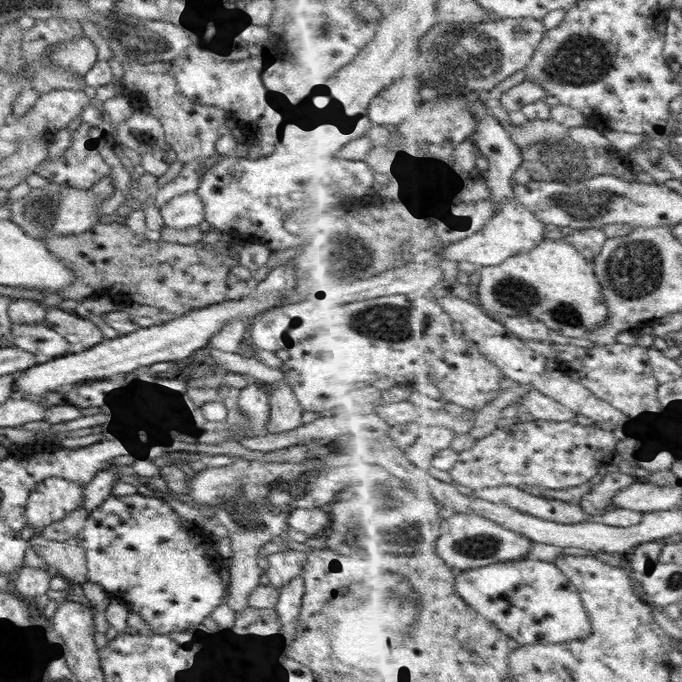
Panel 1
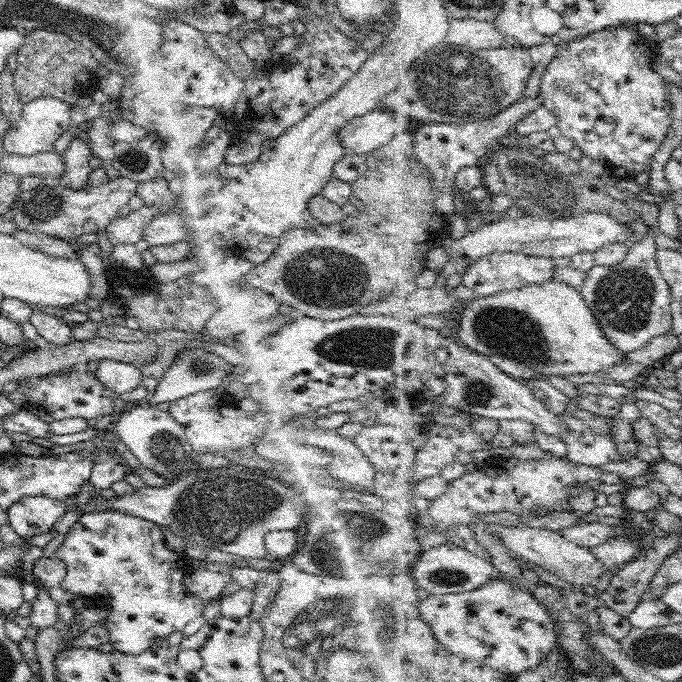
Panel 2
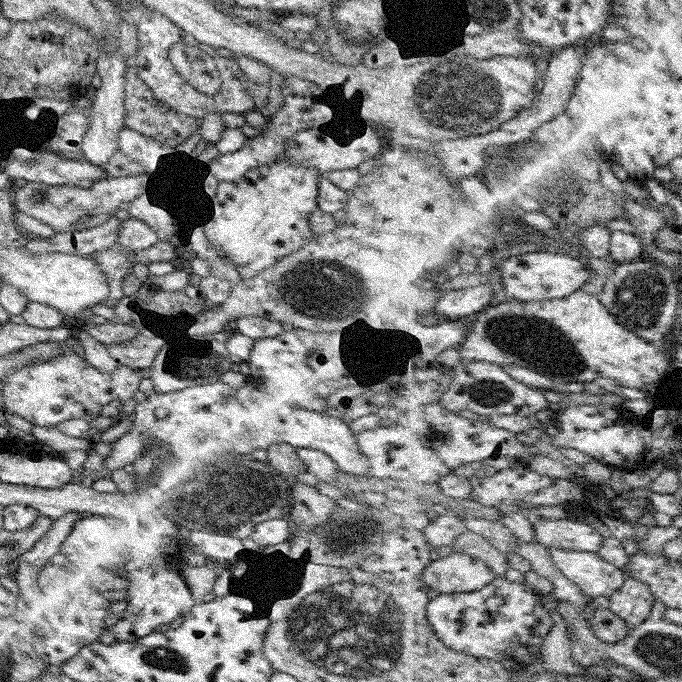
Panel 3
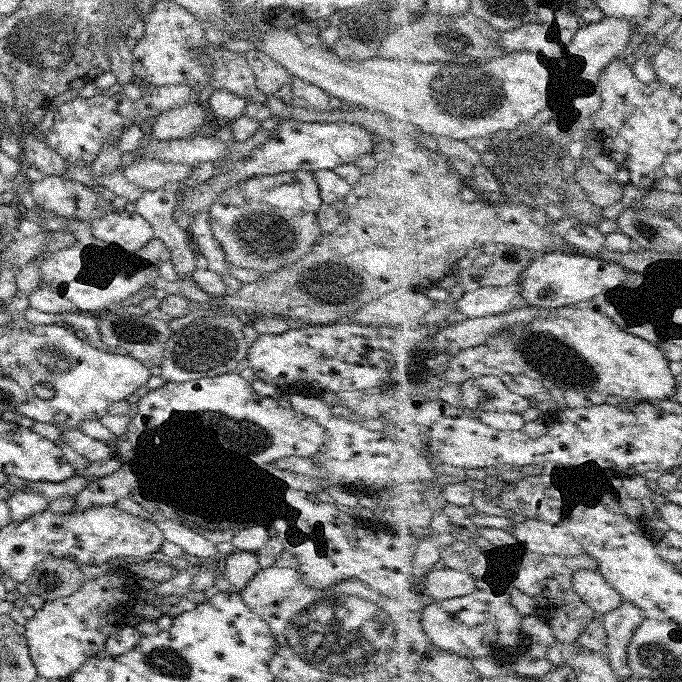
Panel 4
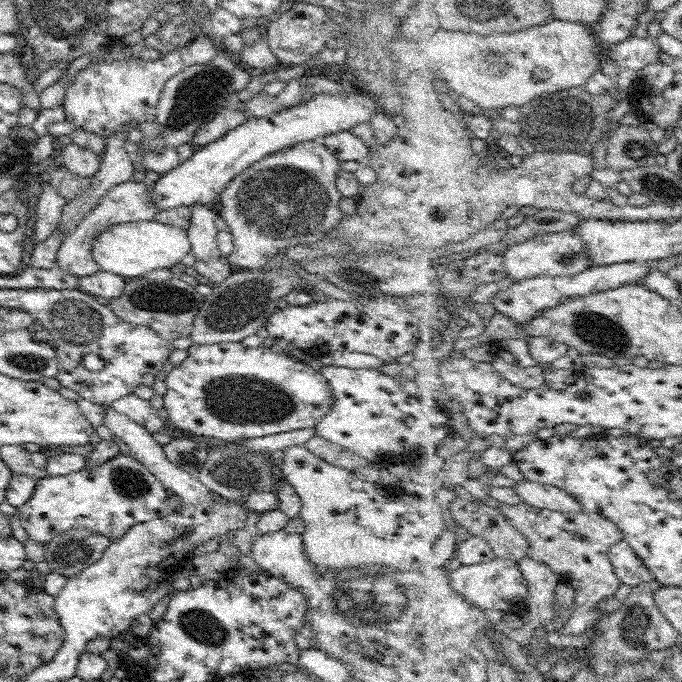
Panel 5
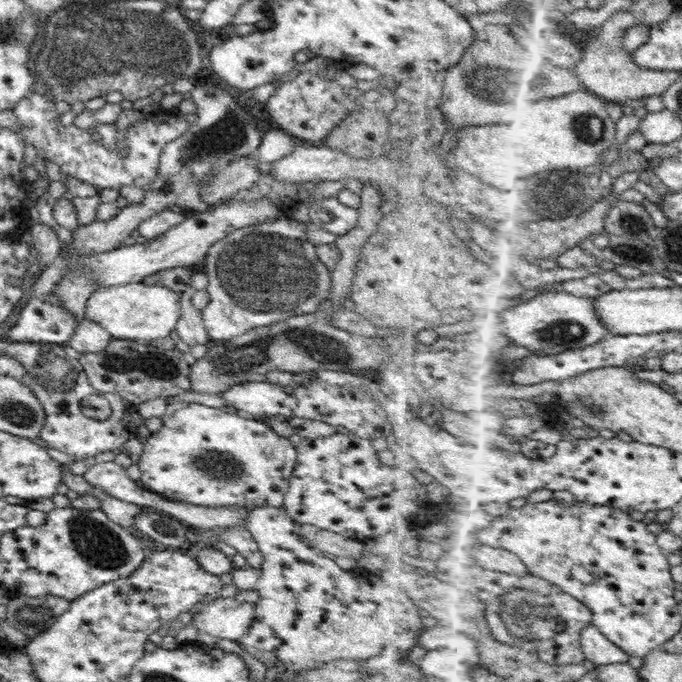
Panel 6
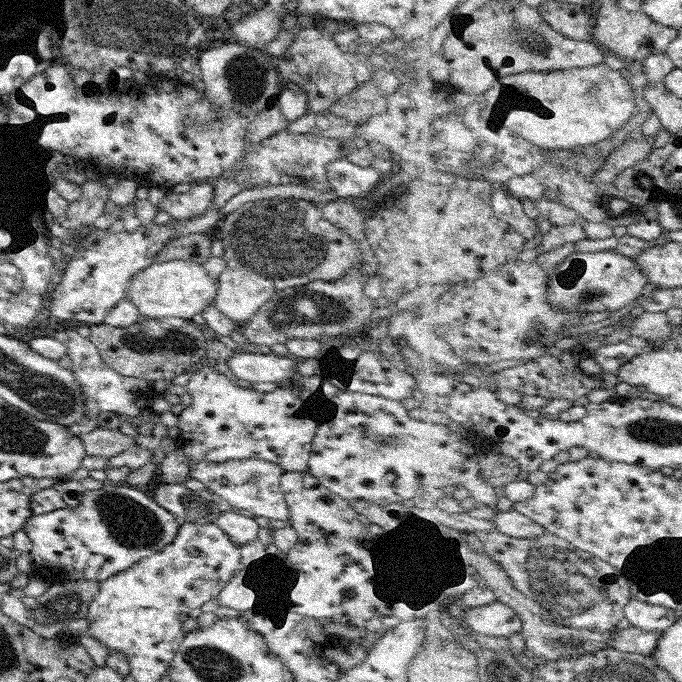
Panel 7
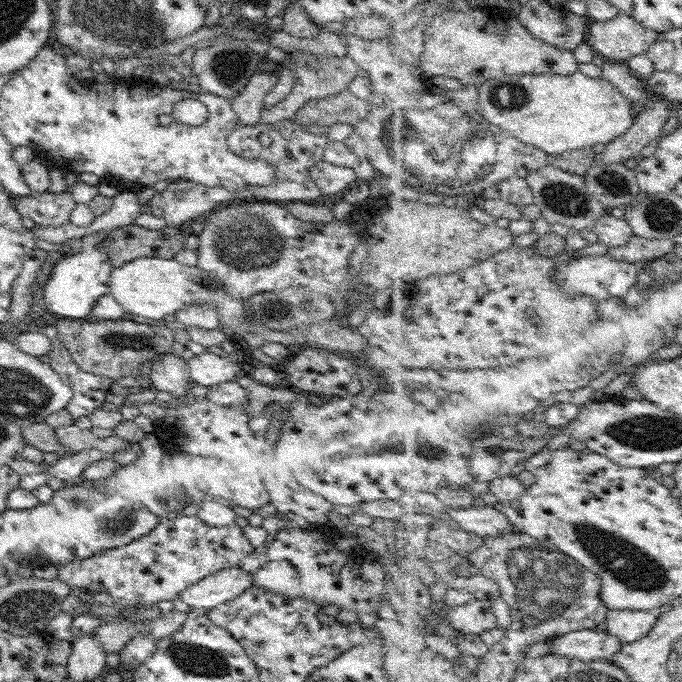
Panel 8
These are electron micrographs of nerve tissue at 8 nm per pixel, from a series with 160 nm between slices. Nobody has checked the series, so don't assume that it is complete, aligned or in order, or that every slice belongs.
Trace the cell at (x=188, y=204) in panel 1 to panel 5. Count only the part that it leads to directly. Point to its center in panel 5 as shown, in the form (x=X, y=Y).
(x=127, y=202)

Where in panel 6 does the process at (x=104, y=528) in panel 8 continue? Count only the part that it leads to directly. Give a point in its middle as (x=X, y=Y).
(x=76, y=550)

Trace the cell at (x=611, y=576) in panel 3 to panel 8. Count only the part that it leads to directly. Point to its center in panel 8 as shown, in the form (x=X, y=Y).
(x=629, y=626)

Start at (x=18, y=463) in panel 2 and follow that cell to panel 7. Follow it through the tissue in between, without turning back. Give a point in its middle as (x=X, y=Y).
(x=5, y=444)

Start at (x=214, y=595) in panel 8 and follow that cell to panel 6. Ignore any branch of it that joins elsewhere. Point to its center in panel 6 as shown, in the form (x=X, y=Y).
(x=228, y=619)

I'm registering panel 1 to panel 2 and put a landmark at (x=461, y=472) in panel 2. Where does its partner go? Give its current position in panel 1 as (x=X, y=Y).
(x=482, y=442)

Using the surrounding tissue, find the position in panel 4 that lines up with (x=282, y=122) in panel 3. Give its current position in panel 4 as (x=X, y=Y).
(x=288, y=116)

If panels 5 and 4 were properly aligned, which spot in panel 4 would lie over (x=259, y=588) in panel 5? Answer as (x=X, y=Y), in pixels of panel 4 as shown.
(x=233, y=622)

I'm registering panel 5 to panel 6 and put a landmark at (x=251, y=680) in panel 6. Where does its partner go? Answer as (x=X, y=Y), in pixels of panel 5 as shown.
(x=291, y=611)

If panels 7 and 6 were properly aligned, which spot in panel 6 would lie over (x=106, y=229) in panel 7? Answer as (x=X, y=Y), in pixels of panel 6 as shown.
(x=93, y=250)

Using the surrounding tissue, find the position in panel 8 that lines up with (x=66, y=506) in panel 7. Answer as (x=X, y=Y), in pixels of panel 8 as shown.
(x=32, y=503)

